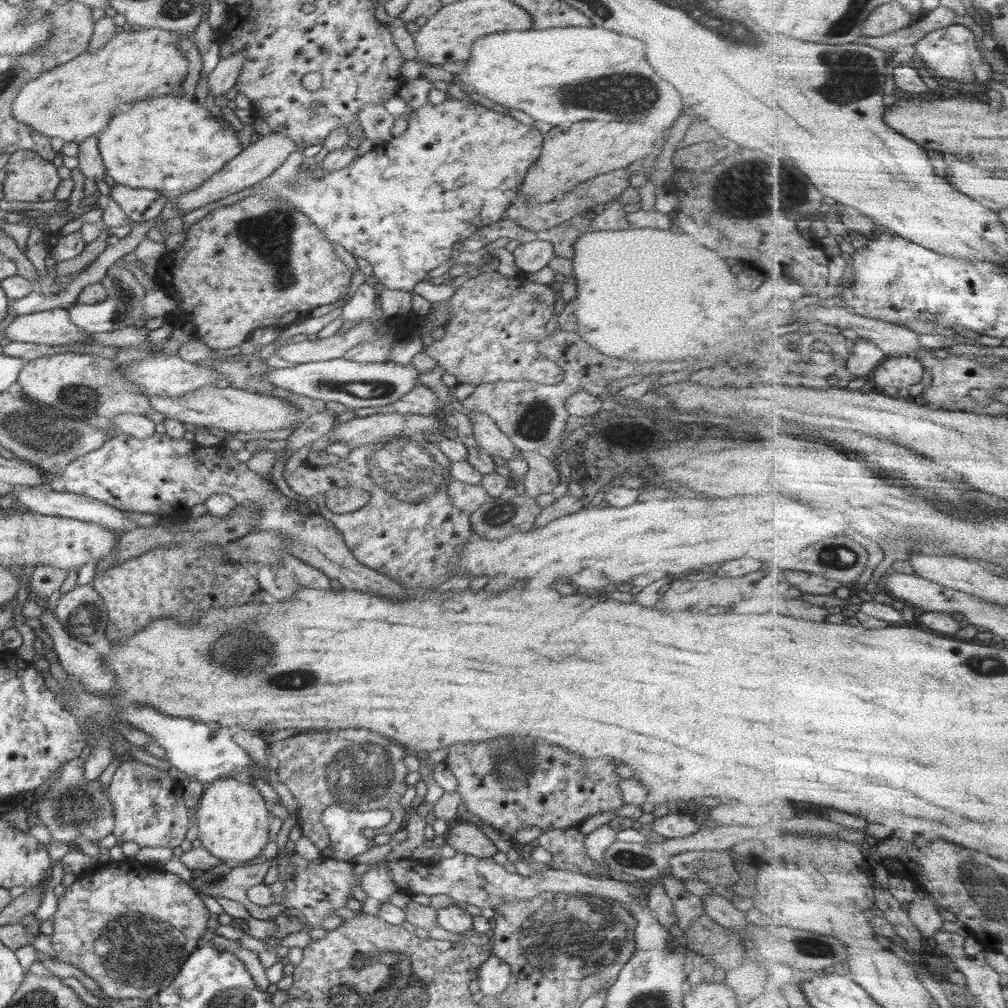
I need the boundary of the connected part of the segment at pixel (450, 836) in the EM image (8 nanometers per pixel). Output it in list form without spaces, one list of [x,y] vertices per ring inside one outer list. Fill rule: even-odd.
[[[464,821],[453,823],[445,839],[454,850],[469,856],[486,858],[499,852],[492,839],[487,837],[480,828]]]

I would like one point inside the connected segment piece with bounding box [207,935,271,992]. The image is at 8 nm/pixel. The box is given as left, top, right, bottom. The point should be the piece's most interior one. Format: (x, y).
(250, 958)

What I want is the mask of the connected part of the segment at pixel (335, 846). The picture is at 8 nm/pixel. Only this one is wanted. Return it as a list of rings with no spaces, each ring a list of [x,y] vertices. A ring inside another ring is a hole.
[[[333,804],[328,806],[321,817],[328,835],[328,845],[334,852],[333,858],[350,861],[354,856],[368,852],[374,847],[372,839],[363,835],[364,828],[378,829],[387,826],[391,822],[391,811],[378,809],[373,811],[348,810],[344,806]]]

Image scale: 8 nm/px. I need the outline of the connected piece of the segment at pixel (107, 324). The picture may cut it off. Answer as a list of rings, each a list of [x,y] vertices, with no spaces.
[[[112,264],[107,268],[100,282],[105,286],[108,293],[106,300],[91,305],[76,302],[68,309],[70,320],[78,328],[90,334],[96,334],[143,323],[141,318],[145,314],[143,300],[146,293],[144,287],[138,283],[130,271],[122,267],[122,264]]]

